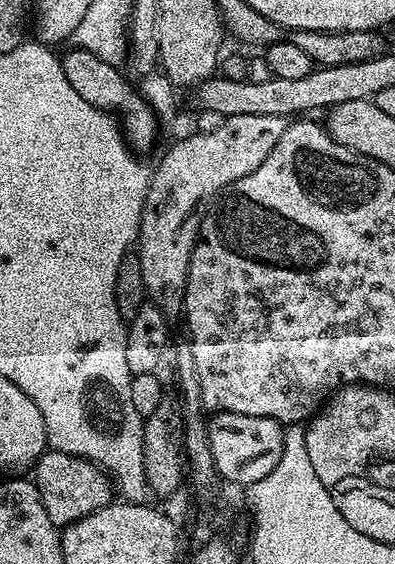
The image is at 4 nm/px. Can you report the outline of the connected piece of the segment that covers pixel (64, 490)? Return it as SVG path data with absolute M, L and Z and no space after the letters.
M43 451L32 468L32 481L40 493L40 501L44 501L44 510L48 517L52 517L52 521L60 529L65 529L76 520L96 513L101 507L106 507L112 502L112 483L107 472L97 463L90 463L86 459L63 451Z

